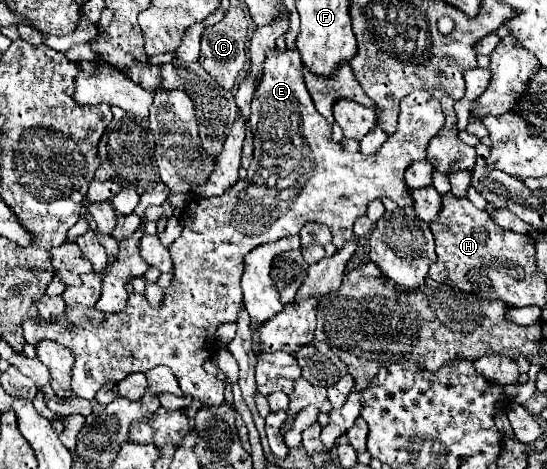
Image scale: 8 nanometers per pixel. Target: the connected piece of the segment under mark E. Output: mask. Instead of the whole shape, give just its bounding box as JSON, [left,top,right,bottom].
[23,48,445,408]

